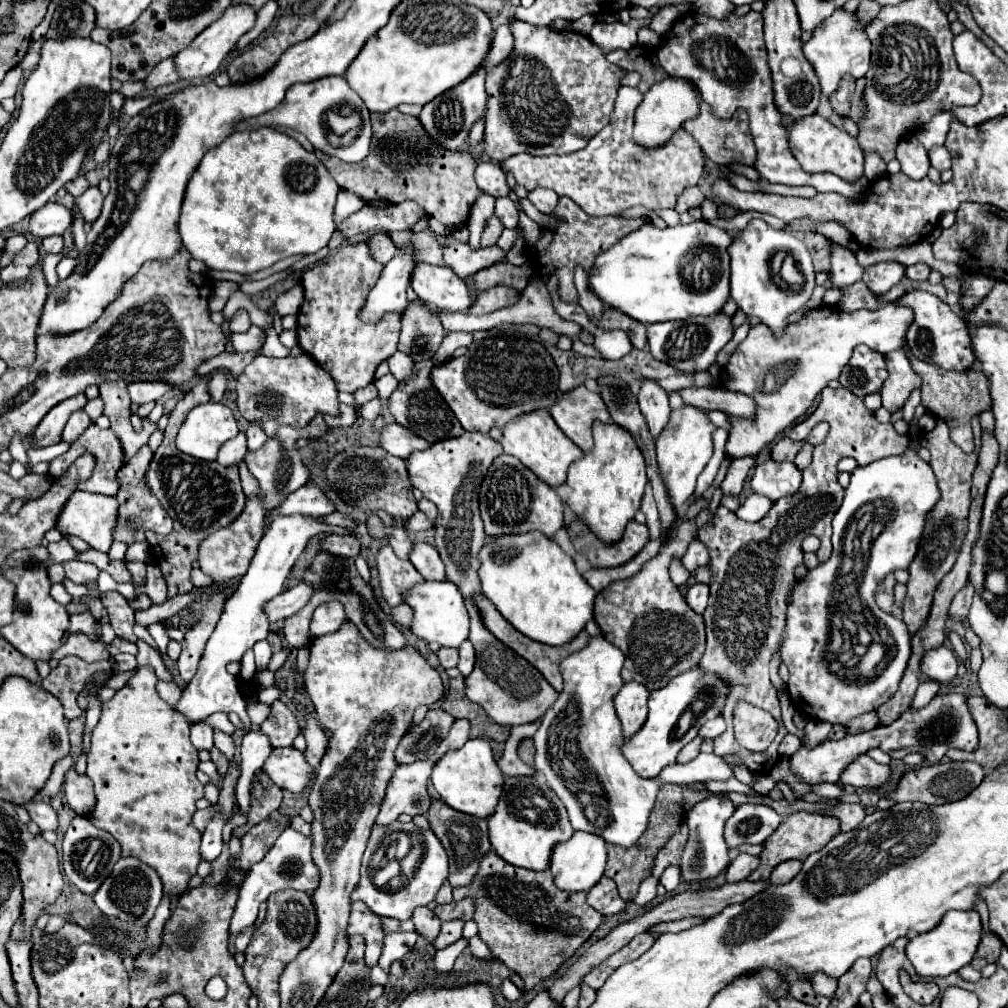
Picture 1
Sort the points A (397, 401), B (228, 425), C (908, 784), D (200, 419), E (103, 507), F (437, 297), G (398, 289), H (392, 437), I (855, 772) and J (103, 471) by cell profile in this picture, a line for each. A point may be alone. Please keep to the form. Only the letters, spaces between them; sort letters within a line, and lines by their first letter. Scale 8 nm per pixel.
A
B D
C
E
F
G
H
I
J

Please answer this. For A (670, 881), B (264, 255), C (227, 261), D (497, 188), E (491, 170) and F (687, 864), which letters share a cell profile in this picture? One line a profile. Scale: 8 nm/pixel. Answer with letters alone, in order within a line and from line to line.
A
B C
D E
F

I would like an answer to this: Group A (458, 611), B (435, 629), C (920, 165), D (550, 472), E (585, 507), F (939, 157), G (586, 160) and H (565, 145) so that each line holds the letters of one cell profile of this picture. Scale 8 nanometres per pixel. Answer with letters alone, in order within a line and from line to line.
A B
C
D
E
F
G
H

